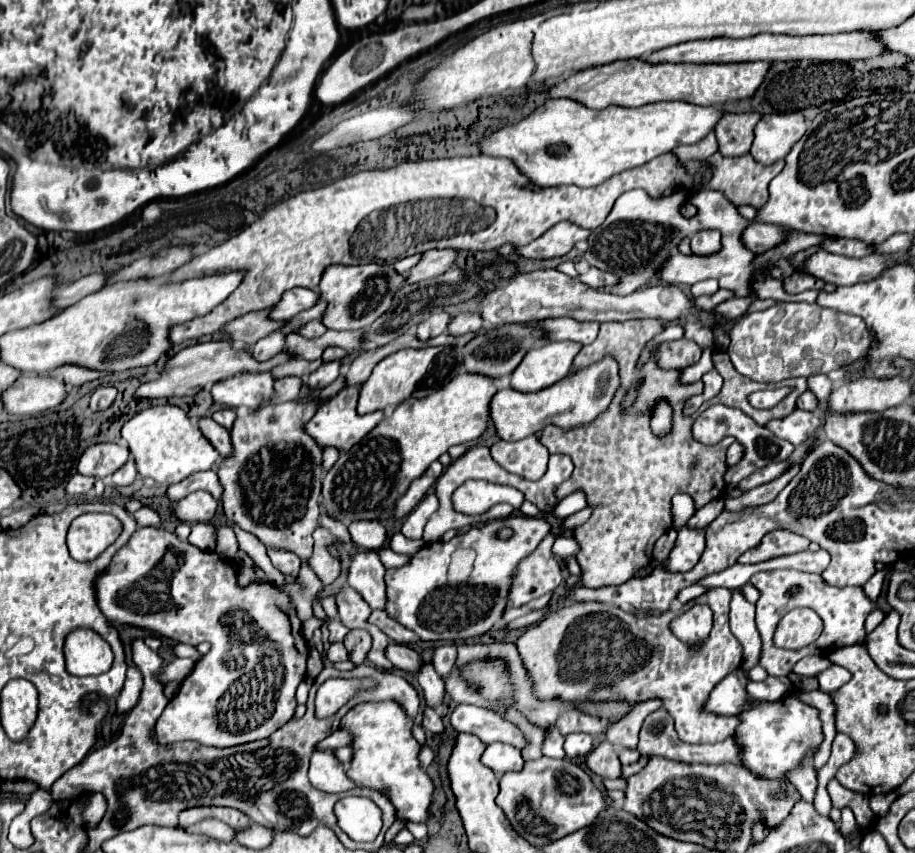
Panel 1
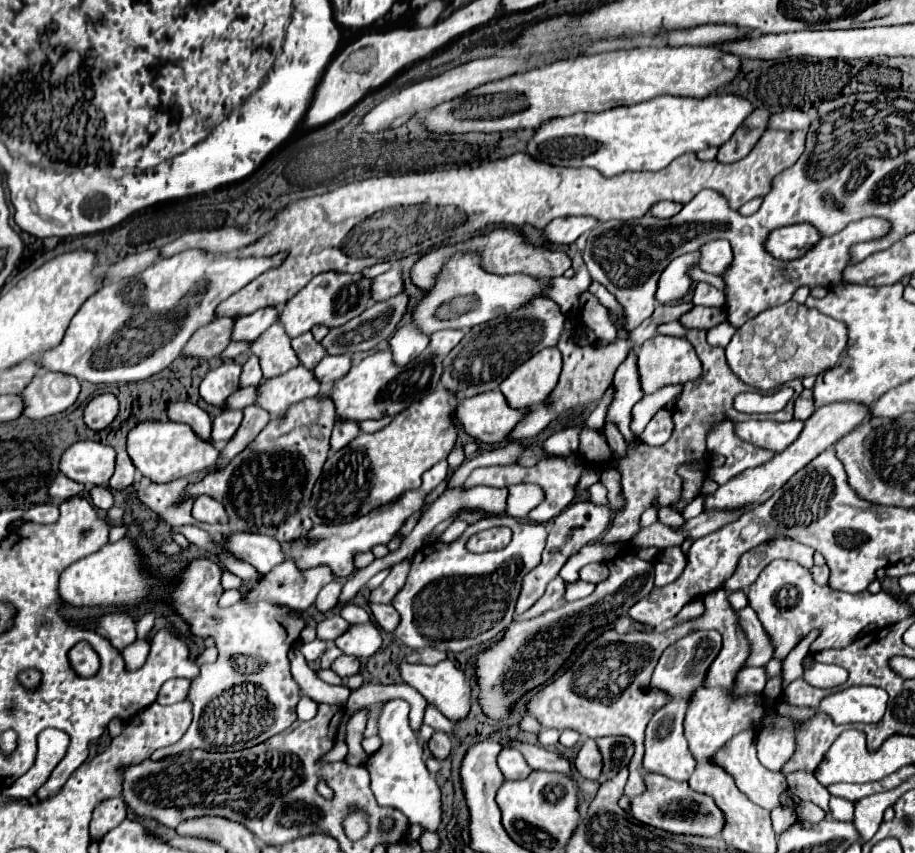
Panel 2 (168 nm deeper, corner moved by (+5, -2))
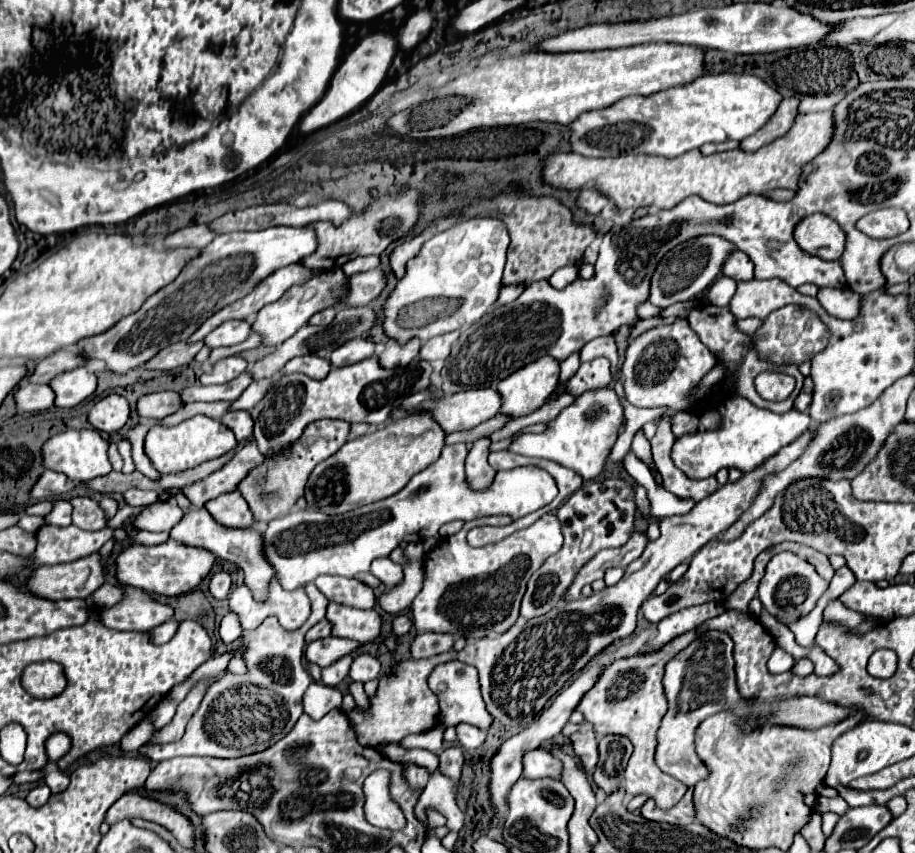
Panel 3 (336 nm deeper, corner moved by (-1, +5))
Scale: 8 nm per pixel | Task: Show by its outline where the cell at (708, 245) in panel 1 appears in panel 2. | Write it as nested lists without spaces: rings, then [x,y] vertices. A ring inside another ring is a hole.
[[[713,240],[707,242],[705,246],[701,246],[699,250],[701,258],[699,258],[699,268],[711,274],[721,274],[727,270],[727,266],[731,264],[731,246],[727,240]]]

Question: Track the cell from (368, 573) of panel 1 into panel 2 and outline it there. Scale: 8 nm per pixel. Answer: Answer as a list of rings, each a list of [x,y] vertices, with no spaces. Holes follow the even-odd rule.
[[[367,602],[369,610],[371,610],[371,616],[375,620],[375,624],[385,630],[385,632],[393,632],[395,626],[399,624],[399,614],[397,610],[391,606],[391,604],[373,604],[373,602]]]

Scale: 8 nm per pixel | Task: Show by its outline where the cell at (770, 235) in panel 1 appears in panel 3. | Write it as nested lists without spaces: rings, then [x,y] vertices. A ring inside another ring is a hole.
[[[815,213],[797,225],[795,241],[803,251],[819,259],[837,261],[843,255],[847,235],[833,219],[829,219],[827,215]]]

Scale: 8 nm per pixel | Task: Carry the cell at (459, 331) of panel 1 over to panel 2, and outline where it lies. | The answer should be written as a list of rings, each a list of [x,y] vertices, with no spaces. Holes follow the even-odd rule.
[[[439,330],[437,334],[431,334],[429,348],[439,356],[447,356],[461,342],[463,336],[463,330]]]

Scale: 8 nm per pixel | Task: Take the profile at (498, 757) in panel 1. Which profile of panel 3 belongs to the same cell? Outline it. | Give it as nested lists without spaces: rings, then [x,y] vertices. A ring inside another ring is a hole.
[[[535,749],[529,751],[523,757],[523,775],[527,779],[541,779],[541,777],[553,777],[561,779],[561,763],[559,759],[553,759],[553,755],[547,749]]]

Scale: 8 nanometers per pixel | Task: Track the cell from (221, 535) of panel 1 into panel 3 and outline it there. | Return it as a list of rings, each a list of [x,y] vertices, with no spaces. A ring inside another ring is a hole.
[[[175,501],[153,503],[141,509],[133,519],[131,527],[137,531],[171,531],[171,527],[183,517],[183,509]]]

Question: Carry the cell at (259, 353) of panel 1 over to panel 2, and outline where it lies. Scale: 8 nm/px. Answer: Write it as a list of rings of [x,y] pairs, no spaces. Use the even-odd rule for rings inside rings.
[[[251,354],[247,364],[243,366],[243,374],[241,374],[241,386],[249,386],[249,384],[257,384],[261,382],[263,374],[261,374],[261,366],[257,362],[257,356]]]

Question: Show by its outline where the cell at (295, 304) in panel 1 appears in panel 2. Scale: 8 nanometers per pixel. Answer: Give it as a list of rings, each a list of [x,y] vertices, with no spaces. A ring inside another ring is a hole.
[[[269,306],[269,310],[255,310],[253,314],[237,318],[233,326],[233,340],[257,340],[271,324],[277,322],[277,314],[279,310]]]

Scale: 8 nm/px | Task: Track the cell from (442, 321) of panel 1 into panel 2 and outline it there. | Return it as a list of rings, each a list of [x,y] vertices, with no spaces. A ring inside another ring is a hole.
[[[407,324],[407,326],[401,326],[393,334],[389,344],[391,344],[391,352],[393,352],[395,362],[399,366],[405,366],[429,346],[429,336],[421,334],[421,330],[417,330],[417,326]]]

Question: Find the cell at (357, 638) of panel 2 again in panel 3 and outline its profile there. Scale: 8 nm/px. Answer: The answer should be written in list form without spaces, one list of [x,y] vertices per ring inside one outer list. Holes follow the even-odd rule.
[[[329,603],[325,617],[331,623],[333,637],[369,643],[381,633],[381,617],[377,611],[361,611],[339,603]]]

